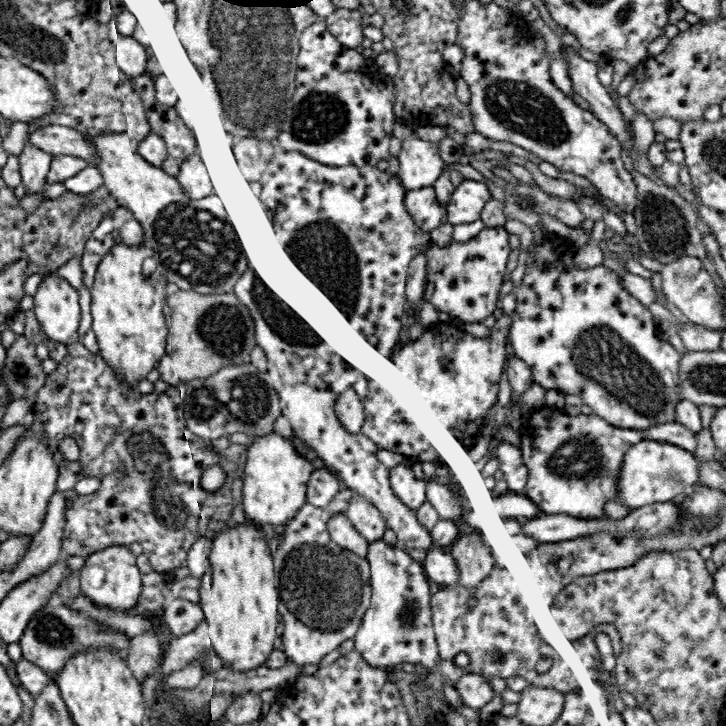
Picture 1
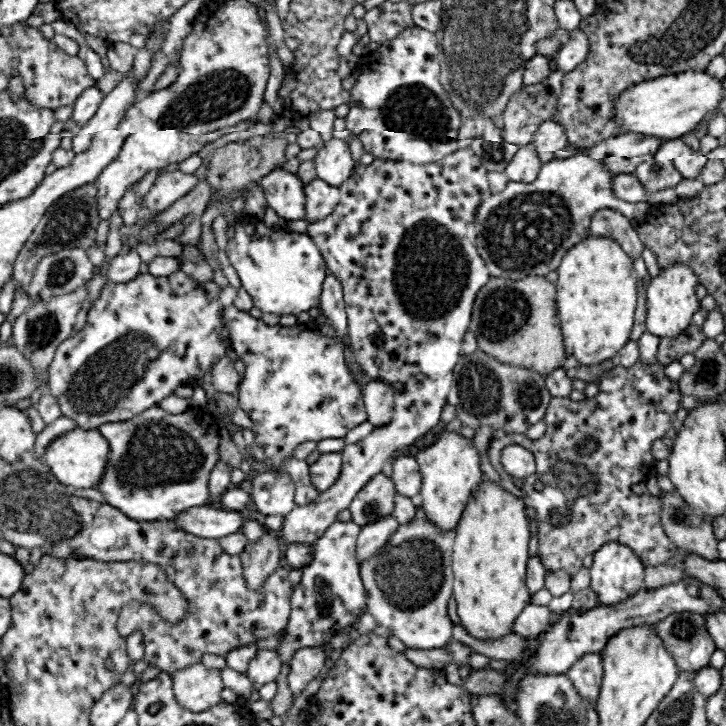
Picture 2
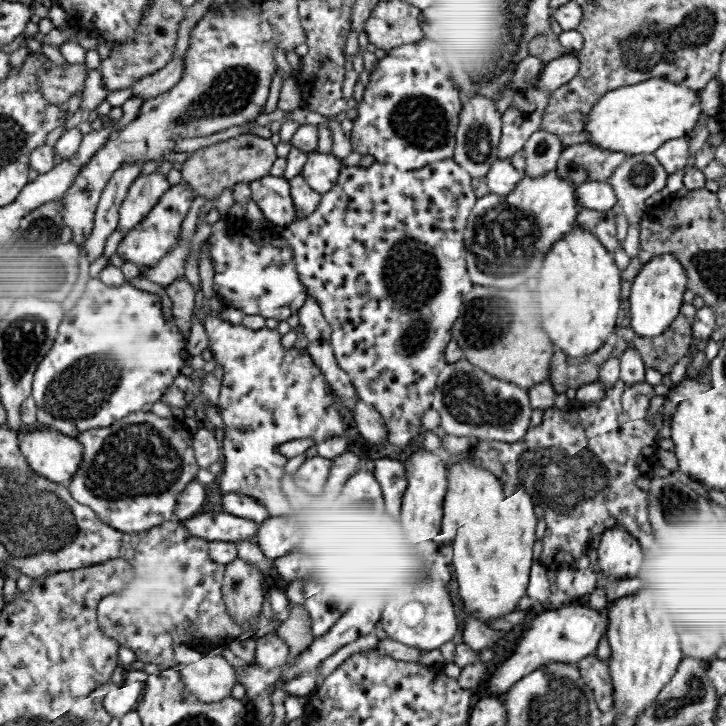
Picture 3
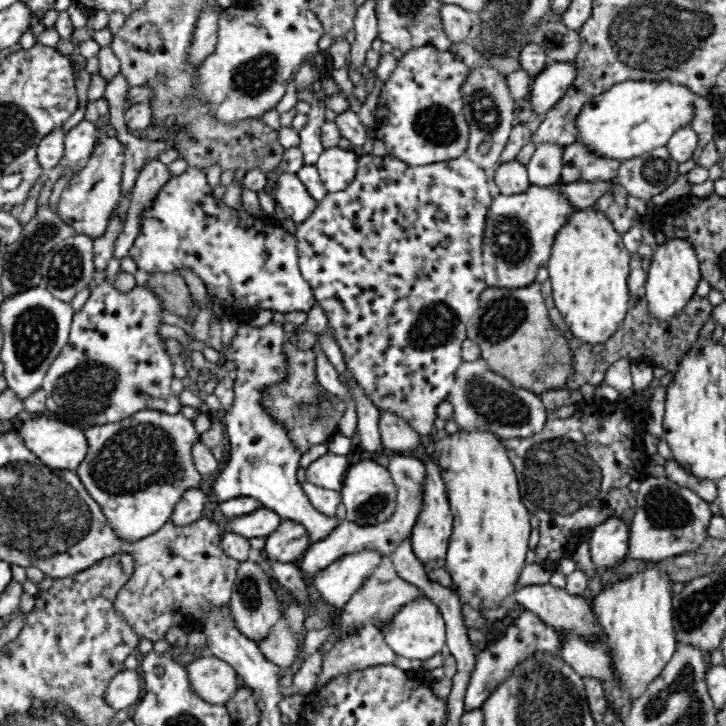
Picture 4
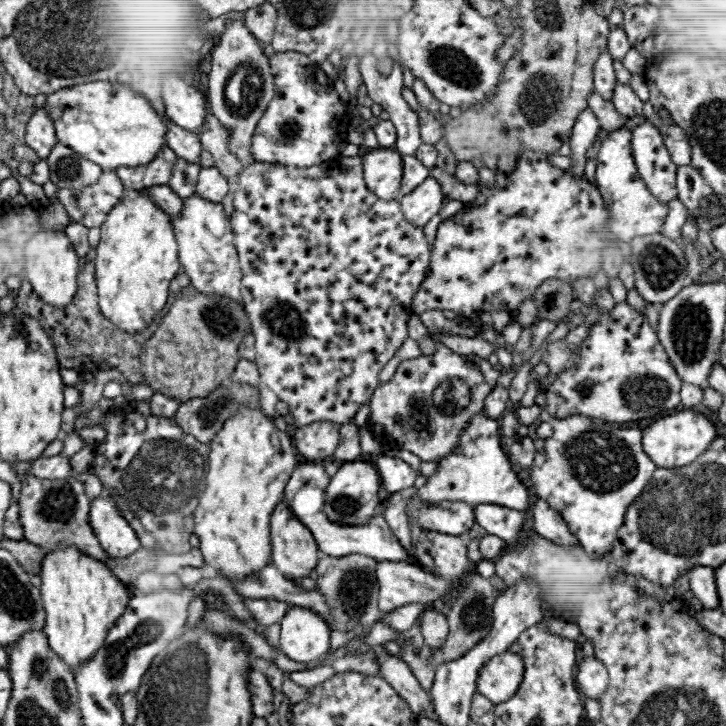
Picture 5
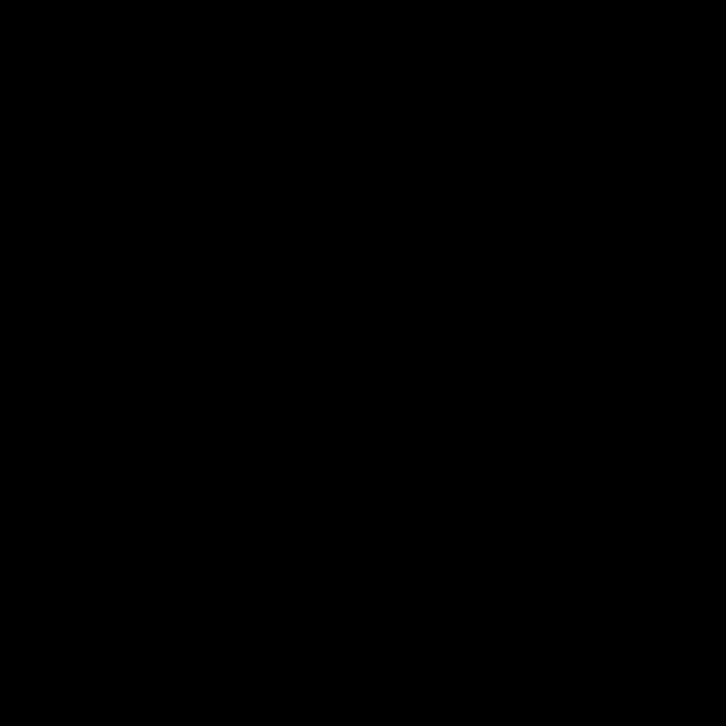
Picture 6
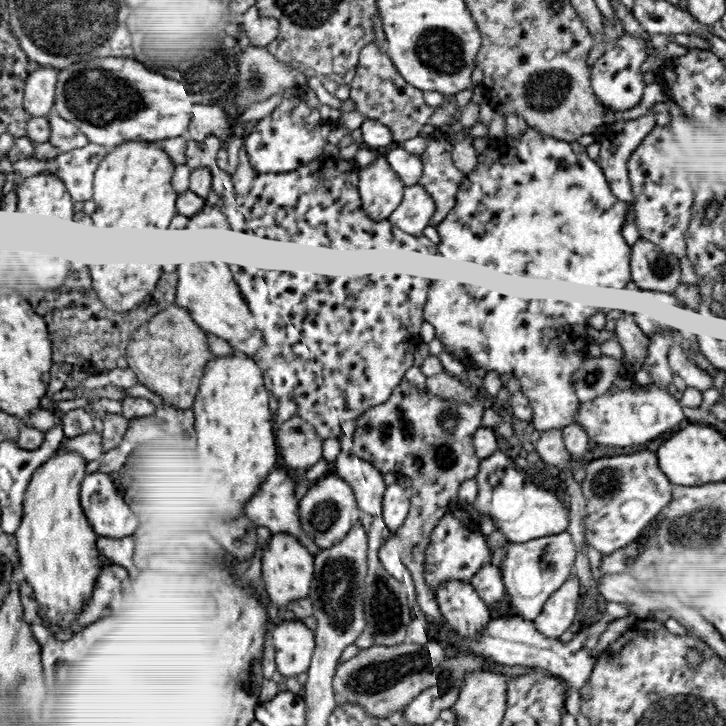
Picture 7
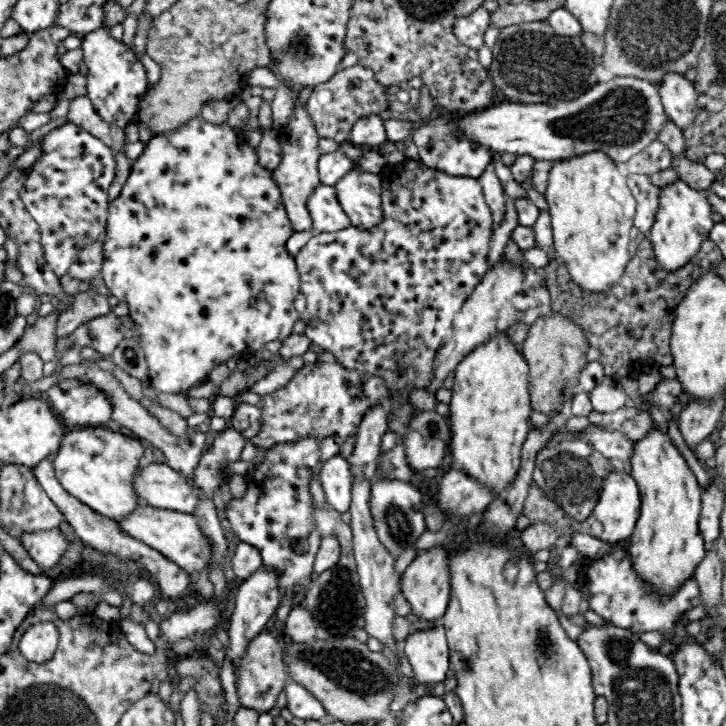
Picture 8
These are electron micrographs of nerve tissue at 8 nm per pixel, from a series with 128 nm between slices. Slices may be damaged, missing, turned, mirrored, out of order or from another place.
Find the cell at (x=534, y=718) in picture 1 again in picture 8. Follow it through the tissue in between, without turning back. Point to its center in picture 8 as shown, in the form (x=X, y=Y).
(x=259, y=677)

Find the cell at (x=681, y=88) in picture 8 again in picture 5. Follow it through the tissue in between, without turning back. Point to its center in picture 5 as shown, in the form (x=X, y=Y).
(x=40, y=134)

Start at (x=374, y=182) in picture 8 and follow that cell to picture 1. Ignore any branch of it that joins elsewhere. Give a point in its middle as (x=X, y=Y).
(x=420, y=165)

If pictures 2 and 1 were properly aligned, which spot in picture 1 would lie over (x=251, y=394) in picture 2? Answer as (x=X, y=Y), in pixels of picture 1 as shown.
(x=492, y=400)

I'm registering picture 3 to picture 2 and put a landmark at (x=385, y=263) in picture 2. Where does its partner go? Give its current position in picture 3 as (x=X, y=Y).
(x=366, y=268)

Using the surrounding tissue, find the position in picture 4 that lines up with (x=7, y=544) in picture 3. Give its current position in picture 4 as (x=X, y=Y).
(x=17, y=539)

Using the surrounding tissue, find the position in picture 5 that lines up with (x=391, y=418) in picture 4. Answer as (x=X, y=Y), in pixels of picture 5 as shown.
(x=334, y=418)

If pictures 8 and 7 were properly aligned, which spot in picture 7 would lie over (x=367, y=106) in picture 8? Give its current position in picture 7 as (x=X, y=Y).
(x=365, y=105)

